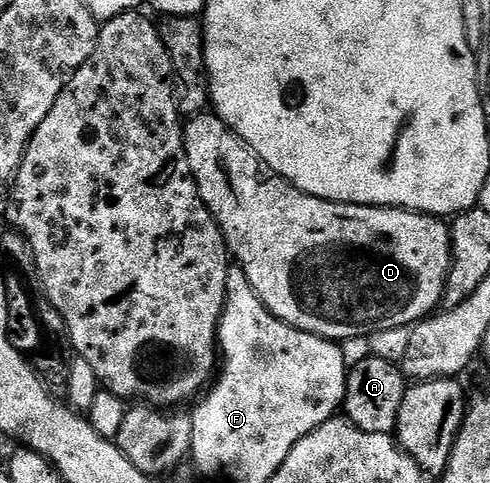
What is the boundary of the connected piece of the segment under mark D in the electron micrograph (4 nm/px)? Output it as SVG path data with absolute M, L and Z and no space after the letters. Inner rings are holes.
M213 113L189 116L185 120L182 136L190 166L190 176L198 187L204 205L210 210L214 220L218 222L218 228L222 231L233 262L241 267L242 272L248 277L252 289L258 295L259 301L277 319L301 331L307 331L325 339L341 341L361 335L369 337L380 329L410 327L439 310L442 294L446 292L446 279L450 275L450 229L439 216L421 215L418 211L405 211L403 207L365 207L359 203L333 203L327 199L317 199L306 195L290 184L287 179L267 173L262 160L247 147L246 142L235 131L231 131L230 126L219 115Z

